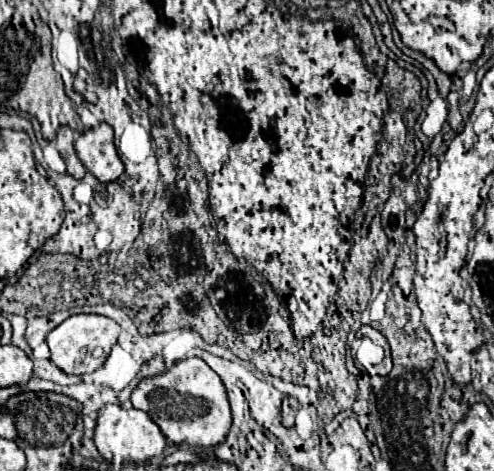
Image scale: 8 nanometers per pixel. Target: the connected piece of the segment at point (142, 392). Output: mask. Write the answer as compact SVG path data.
M202 358L180 360L170 370L144 378L132 392L132 404L160 426L168 442L178 446L212 448L226 438L232 422L226 388Z

